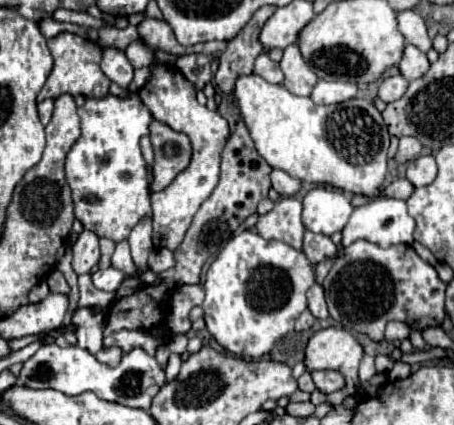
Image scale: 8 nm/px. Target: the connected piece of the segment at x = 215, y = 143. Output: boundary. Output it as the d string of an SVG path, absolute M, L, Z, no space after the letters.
M141 40L133 42L127 46L127 58L135 68L141 66L155 66L153 68L153 78L139 90L139 96L143 104L149 108L155 120L167 124L169 128L183 132L189 136L191 146L193 146L193 158L191 164L163 190L163 192L153 192L151 194L151 206L153 206L153 244L155 248L167 248L175 252L179 244L183 242L183 236L199 210L199 206L209 198L213 192L217 180L219 180L219 160L221 160L221 150L223 144L227 142L229 136L229 126L227 120L221 118L217 112L209 112L207 106L201 106L195 98L195 86L181 76L181 72L167 68L159 64L153 58L153 48L145 46Z

